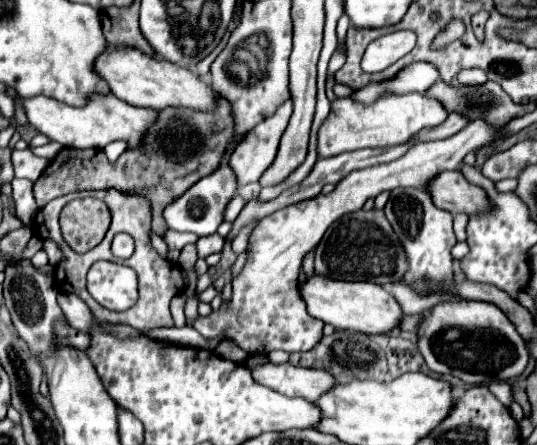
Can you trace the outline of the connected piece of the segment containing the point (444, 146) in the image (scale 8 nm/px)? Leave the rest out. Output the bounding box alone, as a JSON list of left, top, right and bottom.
[192,120,508,356]

